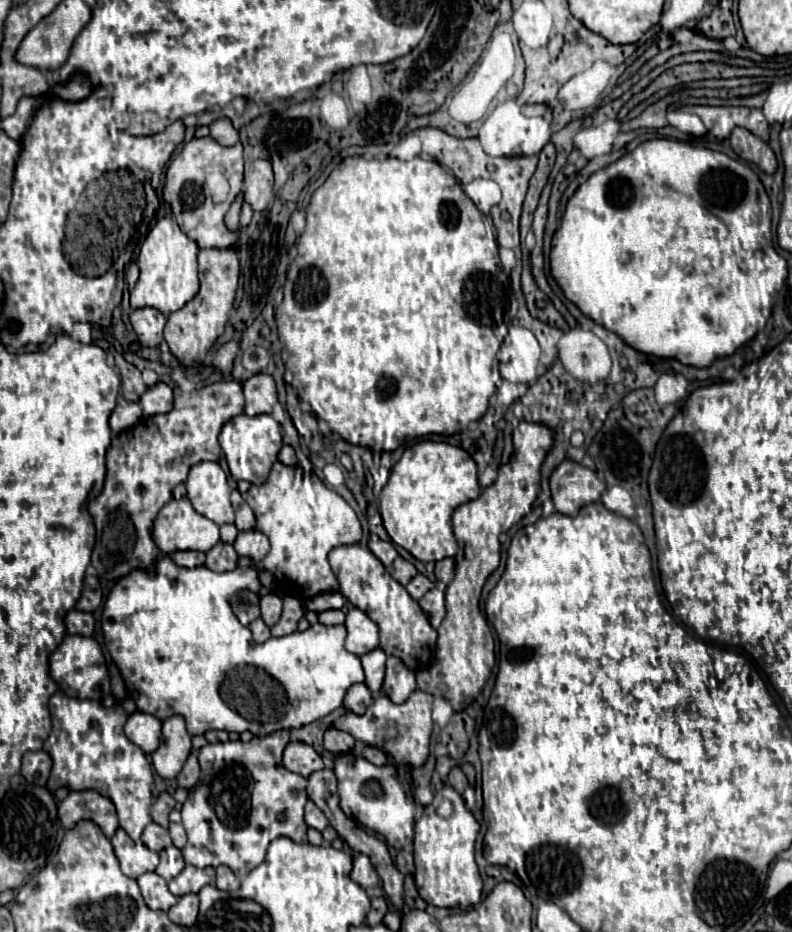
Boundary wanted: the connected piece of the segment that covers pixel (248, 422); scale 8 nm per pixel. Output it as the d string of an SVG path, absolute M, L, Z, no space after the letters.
M258 414L258 416L234 416L220 432L220 446L226 454L226 462L230 468L230 474L236 480L246 480L250 484L262 484L272 464L278 458L278 452L282 448L282 434L280 424L270 414Z

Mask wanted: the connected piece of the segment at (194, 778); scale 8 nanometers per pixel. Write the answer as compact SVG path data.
M192 752L192 754L190 754L190 758L188 758L188 762L184 764L182 772L178 774L178 786L180 786L180 788L190 790L190 788L198 782L198 776L200 776L198 758L196 758L196 752Z

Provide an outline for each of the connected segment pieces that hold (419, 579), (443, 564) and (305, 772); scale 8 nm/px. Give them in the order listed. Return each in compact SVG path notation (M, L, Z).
M416 574L408 584L406 584L406 590L408 594L414 598L414 600L420 600L434 584L424 576L424 574Z
M444 558L439 562L436 562L435 565L435 576L440 580L440 582L444 582L444 584L448 584L450 580L453 580L455 575L455 559L454 558Z
M290 742L284 748L282 764L284 764L286 770L296 772L300 776L310 776L312 772L324 768L320 754L314 748L310 748L308 744L302 744L302 742Z

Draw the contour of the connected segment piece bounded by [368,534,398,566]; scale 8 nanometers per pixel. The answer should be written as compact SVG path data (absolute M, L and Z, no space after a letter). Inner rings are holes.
M375 534L370 536L368 548L380 558L380 562L382 562L384 566L390 566L390 564L398 557L395 545L391 541L381 540Z

